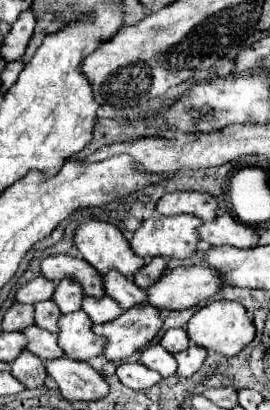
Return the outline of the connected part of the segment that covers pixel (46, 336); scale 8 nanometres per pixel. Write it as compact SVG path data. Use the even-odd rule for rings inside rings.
M31 326L25 330L29 344L27 350L33 352L35 356L39 356L41 360L51 360L51 358L61 358L63 350L57 344L57 336L53 332L47 332L39 326Z

